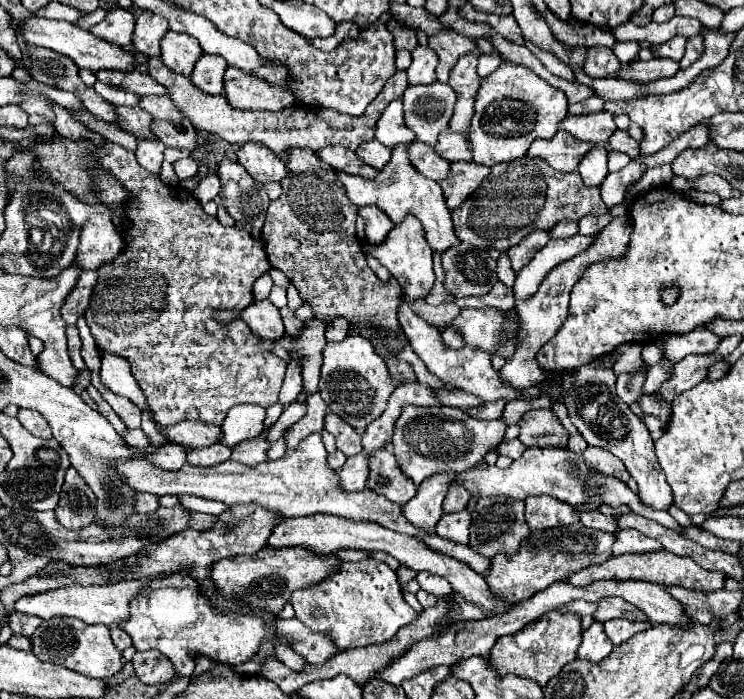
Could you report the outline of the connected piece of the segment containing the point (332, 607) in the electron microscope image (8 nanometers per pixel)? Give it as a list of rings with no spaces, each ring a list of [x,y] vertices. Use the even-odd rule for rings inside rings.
[[[374,558],[360,562],[340,562],[334,574],[328,574],[314,586],[306,590],[296,590],[290,596],[296,618],[304,622],[312,632],[328,634],[334,646],[342,650],[384,644],[392,640],[394,634],[410,624],[418,614],[404,602],[402,588],[396,572]]]

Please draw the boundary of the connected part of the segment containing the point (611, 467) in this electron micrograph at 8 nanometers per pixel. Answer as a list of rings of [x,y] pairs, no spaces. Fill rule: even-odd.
[[[588,446],[588,450],[584,452],[584,458],[586,458],[586,462],[594,470],[598,470],[598,472],[602,472],[606,476],[618,478],[622,482],[626,482],[630,478],[630,474],[626,472],[626,466],[622,464],[622,460],[618,460],[612,452],[606,452],[606,450],[600,450],[598,447]]]

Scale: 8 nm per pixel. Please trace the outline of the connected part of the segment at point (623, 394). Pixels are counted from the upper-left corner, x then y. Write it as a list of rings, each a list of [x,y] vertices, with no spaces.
[[[646,370],[642,374],[622,374],[622,376],[618,376],[616,392],[628,406],[634,404],[642,396],[640,390],[642,390],[644,376],[646,376]]]

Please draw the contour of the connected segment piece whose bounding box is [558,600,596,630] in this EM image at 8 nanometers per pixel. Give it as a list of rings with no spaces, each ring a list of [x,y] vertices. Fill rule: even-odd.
[[[574,600],[574,602],[564,604],[564,606],[558,608],[558,612],[562,612],[562,614],[564,614],[564,612],[574,612],[574,614],[578,614],[578,616],[582,618],[582,628],[584,628],[584,630],[590,628],[590,624],[594,622],[594,618],[592,618],[594,610],[596,610],[596,604],[592,604],[592,602],[582,602],[582,600]]]

